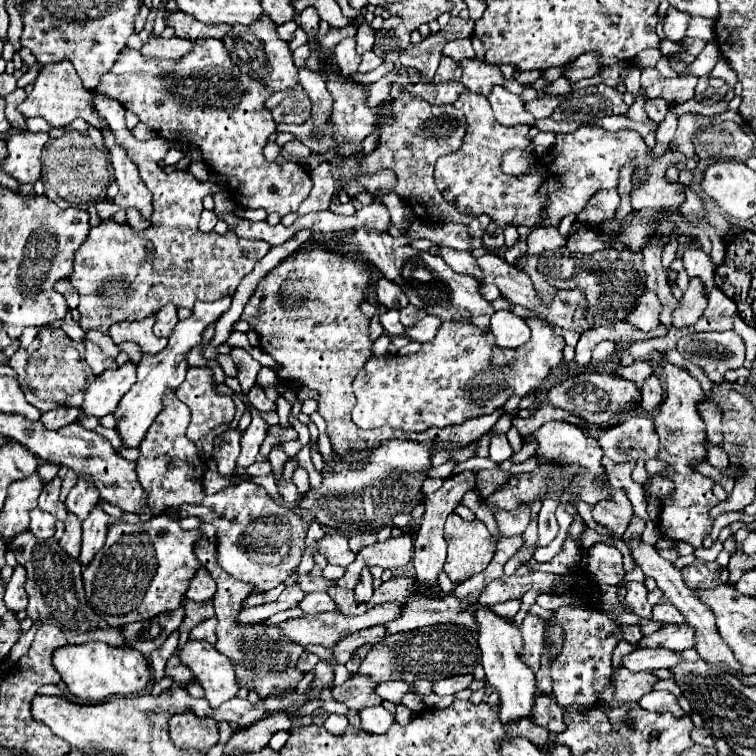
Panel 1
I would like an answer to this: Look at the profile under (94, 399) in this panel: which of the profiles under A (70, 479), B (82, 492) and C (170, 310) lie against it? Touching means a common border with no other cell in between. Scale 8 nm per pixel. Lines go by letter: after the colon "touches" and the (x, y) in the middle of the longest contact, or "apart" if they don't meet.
A: apart
B: apart
C: apart

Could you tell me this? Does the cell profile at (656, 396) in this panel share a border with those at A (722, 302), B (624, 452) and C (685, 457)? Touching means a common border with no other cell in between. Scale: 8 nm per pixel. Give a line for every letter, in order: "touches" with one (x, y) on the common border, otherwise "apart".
A: apart
B: touches (646, 414)
C: touches (663, 394)

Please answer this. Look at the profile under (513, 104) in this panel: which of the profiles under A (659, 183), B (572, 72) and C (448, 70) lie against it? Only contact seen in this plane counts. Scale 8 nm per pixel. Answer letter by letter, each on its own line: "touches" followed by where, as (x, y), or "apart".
A: touches (500, 122)
B: apart
C: apart

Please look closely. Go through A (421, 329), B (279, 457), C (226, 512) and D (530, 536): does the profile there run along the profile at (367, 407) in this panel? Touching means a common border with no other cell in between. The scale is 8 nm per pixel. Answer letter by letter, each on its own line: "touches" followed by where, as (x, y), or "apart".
A: touches (434, 335)
B: apart
C: apart
D: apart

